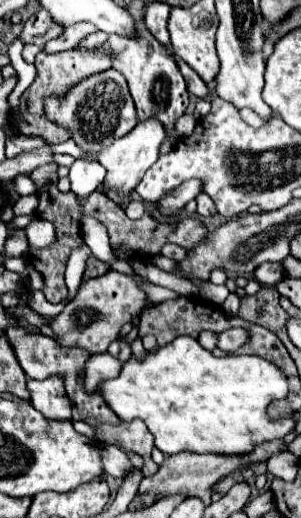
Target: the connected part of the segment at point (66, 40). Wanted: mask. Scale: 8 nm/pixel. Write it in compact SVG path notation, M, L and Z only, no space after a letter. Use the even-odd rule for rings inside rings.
M89 23L71 25L71 27L65 29L57 39L47 41L43 49L45 49L45 53L57 53L57 51L73 49L73 47L79 45L79 41L81 41L85 35L89 35L89 33L93 33L93 31L97 31L97 27L93 27L93 25L89 25Z

